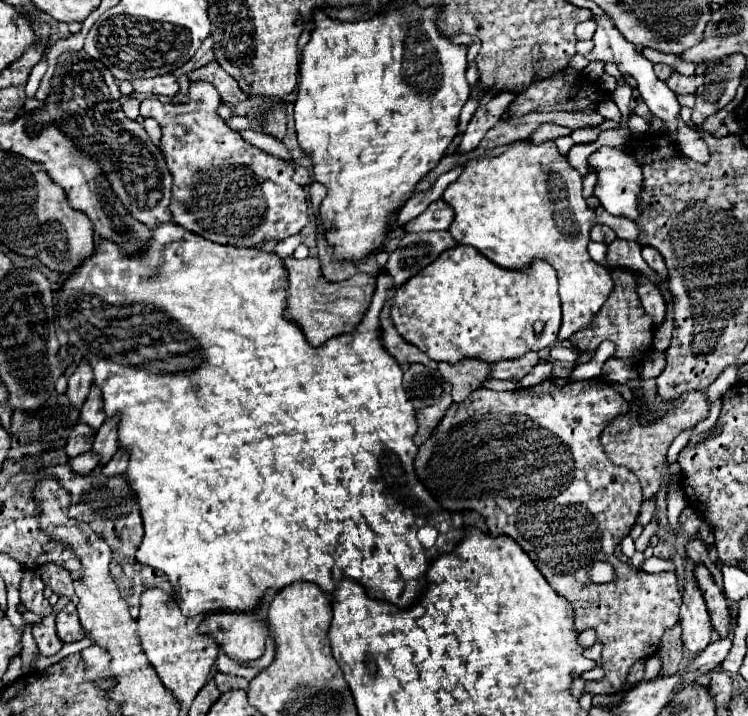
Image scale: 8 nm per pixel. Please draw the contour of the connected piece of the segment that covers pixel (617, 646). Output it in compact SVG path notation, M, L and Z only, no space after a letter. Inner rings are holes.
M544 380L532 388L520 388L520 390L512 390L512 392L494 392L494 390L486 390L486 388L478 388L474 390L464 402L460 404L452 404L446 412L446 416L442 418L442 422L436 426L436 430L430 434L430 438L418 448L418 454L416 454L416 460L414 460L414 468L416 468L416 476L418 480L424 484L424 488L438 500L438 504L450 512L456 512L456 506L458 510L476 510L480 512L486 520L488 520L488 530L498 536L498 534L506 534L510 538L514 538L522 550L532 558L532 562L538 566L538 570L544 574L544 578L548 580L548 584L558 592L562 594L564 598L568 598L568 602L572 602L574 606L574 626L576 630L588 630L588 628L594 628L596 630L596 638L602 642L602 668L604 668L604 678L598 680L598 682L586 682L584 684L584 692L590 692L590 694L614 694L618 690L624 688L626 684L626 678L628 678L628 672L632 668L634 662L638 660L644 660L652 654L656 654L658 646L660 646L660 638L662 634L668 630L668 628L674 628L678 624L678 608L680 608L680 602L682 602L682 594L680 594L680 588L678 588L678 578L676 578L676 572L666 572L666 574L648 574L648 572L642 572L642 570L636 570L632 568L630 564L622 562L616 558L614 554L614 548L618 546L618 542L628 536L630 528L634 526L636 522L636 516L638 516L638 510L640 510L640 504L642 504L642 490L640 490L640 482L638 478L626 470L626 468L620 468L616 464L612 464L606 454L604 454L604 448L600 444L600 434L604 430L604 426L616 418L618 414L622 412L628 412L628 402L614 390L608 386L608 382L604 380L584 380L584 382L578 382L578 380ZM596 560L606 560L614 566L618 578L614 582L608 582L608 584L594 584L590 582L588 578L588 572L592 568L592 564Z

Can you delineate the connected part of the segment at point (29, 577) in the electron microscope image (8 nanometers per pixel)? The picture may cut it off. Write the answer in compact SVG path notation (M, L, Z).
M26 572L20 584L20 600L30 612L36 612L38 616L46 616L52 612L52 606L48 604L48 600L44 600L42 590L44 590L44 584L40 576L36 572Z

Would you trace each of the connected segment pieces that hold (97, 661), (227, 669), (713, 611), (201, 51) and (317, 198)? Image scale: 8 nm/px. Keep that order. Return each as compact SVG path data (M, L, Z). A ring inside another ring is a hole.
M88 646L80 652L82 662L84 662L84 676L94 680L108 664L108 656L100 646Z
M218 648L216 666L217 669L221 672L244 677L248 681L252 680L252 678L254 678L254 676L256 676L256 674L261 671L260 669L256 668L246 668L240 666L235 661L229 659L222 648Z
M700 562L694 564L694 578L704 594L704 600L706 600L706 608L710 612L710 618L712 618L712 626L714 630L724 636L728 634L728 618L730 618L730 610L728 610L728 598L724 596L724 592L716 586L712 574L708 572L708 568Z
M208 38L200 48L198 48L198 52L192 56L192 60L188 62L188 64L184 64L182 68L178 68L176 72L172 72L176 78L178 76L182 76L182 74L188 74L190 70L196 70L196 68L200 68L200 66L204 66L204 64L208 64L210 60L214 60L214 52L212 52L212 46L214 46L214 42Z
M314 182L314 184L308 188L308 194L310 194L312 210L314 210L314 214L318 216L318 214L320 214L320 202L324 200L324 196L326 196L326 190L324 190L324 186L322 186L322 184Z

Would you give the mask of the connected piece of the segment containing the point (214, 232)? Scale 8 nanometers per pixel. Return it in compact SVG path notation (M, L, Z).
M192 82L188 102L162 104L156 98L140 102L140 116L152 116L162 128L160 150L174 178L174 222L206 240L230 246L256 246L264 240L284 240L308 222L308 194L294 184L294 162L266 154L246 142L218 116L220 96L210 82Z

